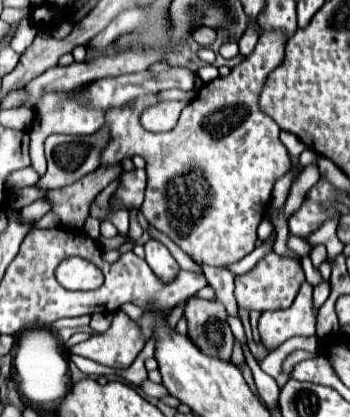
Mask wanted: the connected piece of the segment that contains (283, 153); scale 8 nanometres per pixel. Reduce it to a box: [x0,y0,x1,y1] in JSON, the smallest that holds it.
[100,30,292,266]

